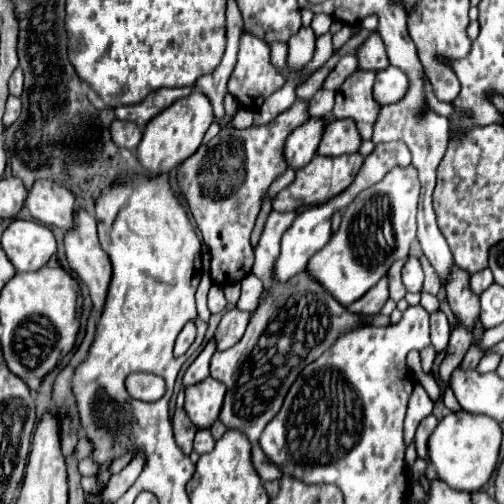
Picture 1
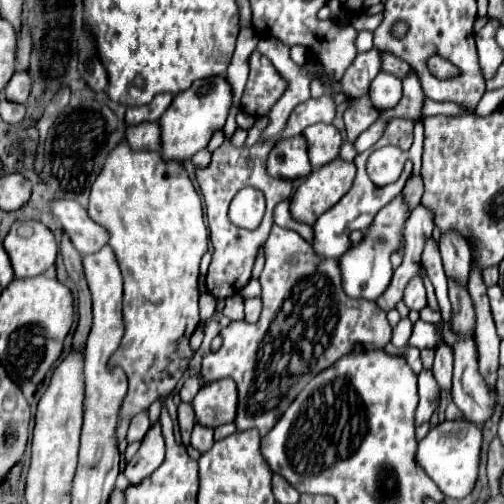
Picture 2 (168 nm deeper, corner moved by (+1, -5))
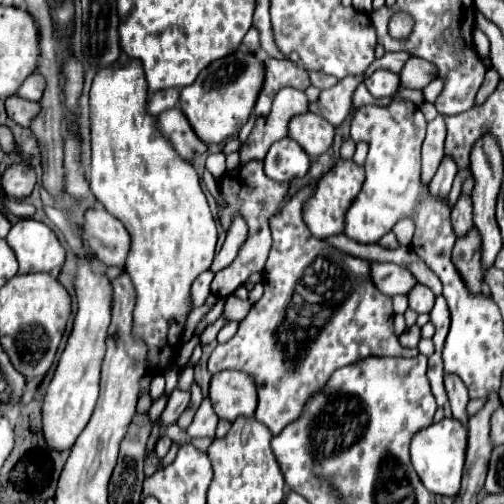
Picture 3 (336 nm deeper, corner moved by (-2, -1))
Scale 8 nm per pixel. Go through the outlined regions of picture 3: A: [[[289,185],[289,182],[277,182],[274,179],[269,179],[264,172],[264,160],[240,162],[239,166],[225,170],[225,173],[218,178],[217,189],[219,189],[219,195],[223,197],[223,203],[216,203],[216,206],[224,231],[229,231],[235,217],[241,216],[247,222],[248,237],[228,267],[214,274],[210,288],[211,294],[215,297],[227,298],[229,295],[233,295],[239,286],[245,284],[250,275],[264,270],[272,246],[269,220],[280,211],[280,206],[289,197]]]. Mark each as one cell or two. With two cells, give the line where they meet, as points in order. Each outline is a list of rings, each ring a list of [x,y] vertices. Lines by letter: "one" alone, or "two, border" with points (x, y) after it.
A: one

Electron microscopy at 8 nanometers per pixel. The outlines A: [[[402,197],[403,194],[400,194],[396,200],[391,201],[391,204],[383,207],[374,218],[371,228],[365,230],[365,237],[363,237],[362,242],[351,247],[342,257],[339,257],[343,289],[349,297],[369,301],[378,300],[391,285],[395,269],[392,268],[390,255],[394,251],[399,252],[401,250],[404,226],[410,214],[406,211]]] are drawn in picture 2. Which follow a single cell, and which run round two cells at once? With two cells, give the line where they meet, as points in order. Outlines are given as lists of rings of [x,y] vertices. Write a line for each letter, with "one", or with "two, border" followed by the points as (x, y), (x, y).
A: one

